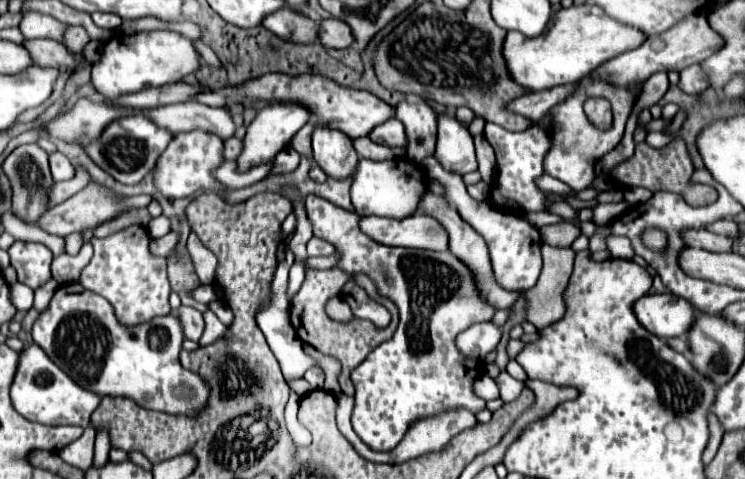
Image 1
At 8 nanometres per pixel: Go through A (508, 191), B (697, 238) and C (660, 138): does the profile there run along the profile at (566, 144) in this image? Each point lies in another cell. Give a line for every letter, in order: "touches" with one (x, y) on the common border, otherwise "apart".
A: touches (547, 152)
B: apart
C: apart

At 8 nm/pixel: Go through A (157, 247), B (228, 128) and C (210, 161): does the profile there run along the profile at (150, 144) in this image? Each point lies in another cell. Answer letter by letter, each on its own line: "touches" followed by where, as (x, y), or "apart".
A: apart
B: touches (156, 123)
C: touches (161, 154)

